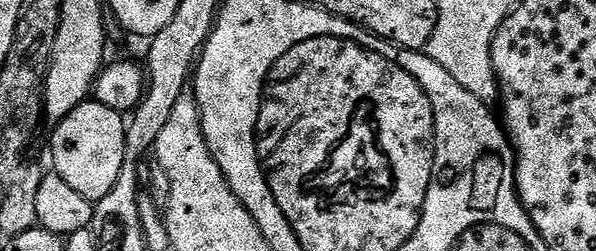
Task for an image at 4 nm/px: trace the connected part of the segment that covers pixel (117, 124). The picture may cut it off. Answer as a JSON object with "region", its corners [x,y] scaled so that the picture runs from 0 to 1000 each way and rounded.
{"region":[[[151,390],[126,422],[112,470],[94,482],[91,510],[96,510],[89,526],[87,681],[92,697],[131,773],[139,773],[139,789],[158,805],[180,789],[206,677],[211,466]]]}

